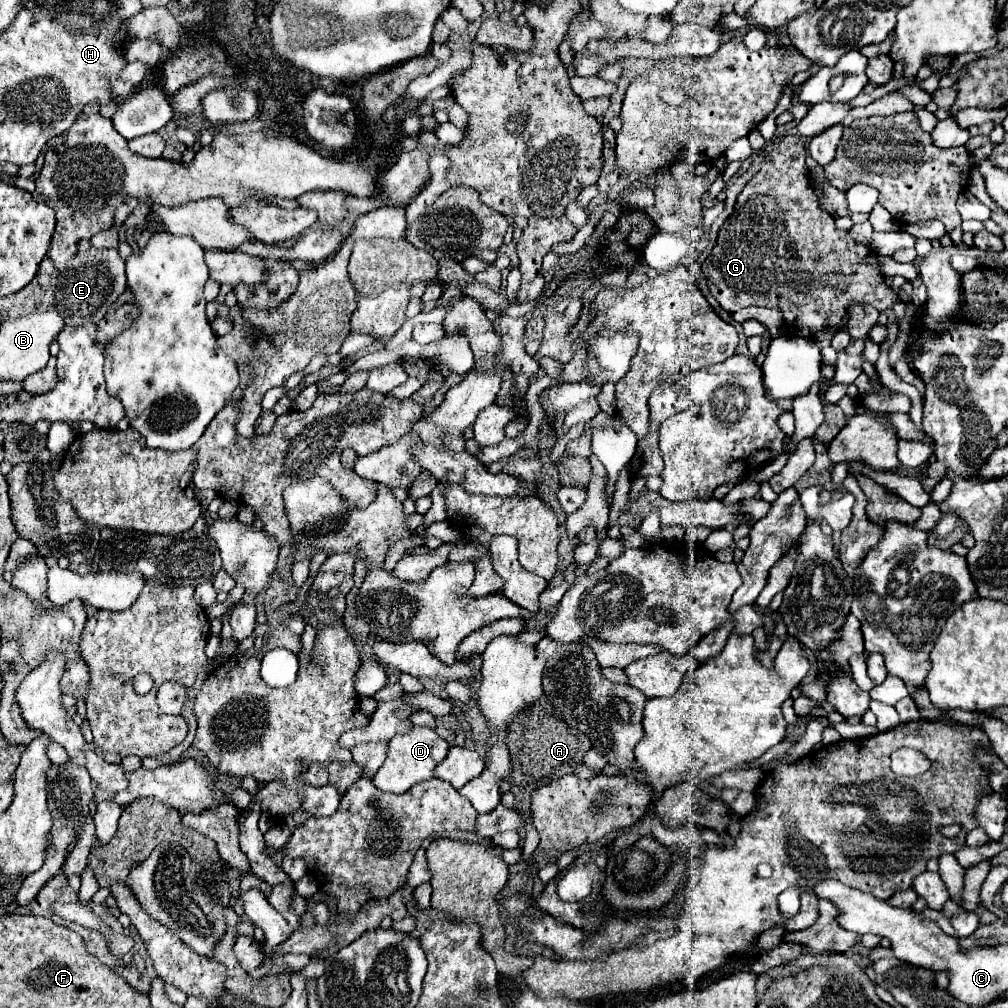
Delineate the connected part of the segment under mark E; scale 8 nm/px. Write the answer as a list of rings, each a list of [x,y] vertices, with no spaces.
[[[92,246],[86,252],[78,252],[68,262],[68,268],[58,274],[54,306],[62,314],[64,324],[84,326],[104,318],[108,308],[124,294],[126,288],[124,258],[120,258],[118,250],[98,250]]]

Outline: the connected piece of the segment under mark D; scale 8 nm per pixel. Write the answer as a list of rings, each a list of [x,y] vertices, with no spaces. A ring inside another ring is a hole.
[[[414,726],[408,734],[398,734],[388,742],[388,756],[380,766],[380,770],[376,772],[376,776],[372,778],[372,782],[376,784],[376,788],[384,792],[404,794],[414,784],[432,778],[432,770],[444,760],[446,754],[448,754],[448,744],[444,738],[436,734],[436,730]]]

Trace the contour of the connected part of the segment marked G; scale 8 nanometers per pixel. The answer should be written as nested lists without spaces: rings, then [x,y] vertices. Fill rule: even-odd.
[[[784,136],[764,154],[762,168],[740,192],[734,212],[718,232],[712,254],[702,264],[702,272],[712,296],[726,312],[736,312],[746,306],[776,306],[786,326],[790,324],[800,336],[810,338],[816,338],[824,326],[832,326],[836,332],[846,330],[848,308],[854,302],[868,302],[878,312],[884,312],[896,300],[896,292],[882,282],[876,254],[868,246],[856,244],[848,232],[840,232],[834,216],[818,208],[818,196],[810,184],[810,170],[806,166],[806,146],[800,136]]]

